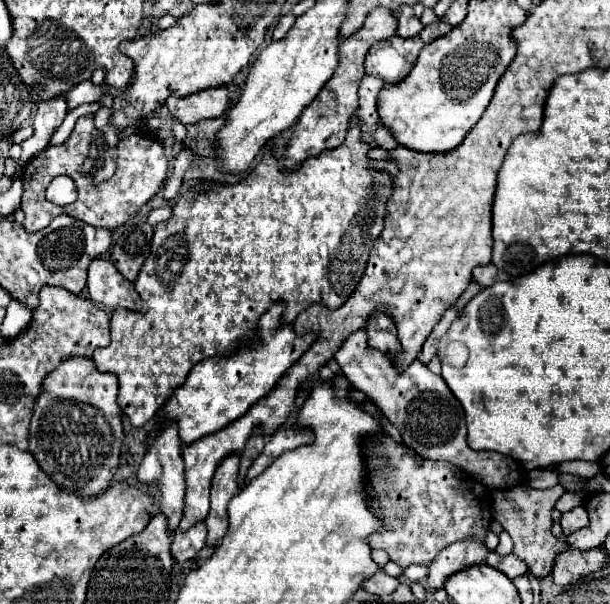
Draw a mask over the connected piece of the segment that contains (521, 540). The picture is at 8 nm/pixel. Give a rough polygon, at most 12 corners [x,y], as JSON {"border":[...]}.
{"border":[[564,487],[494,493],[494,519],[528,573],[548,577],[566,545],[552,533]]}

